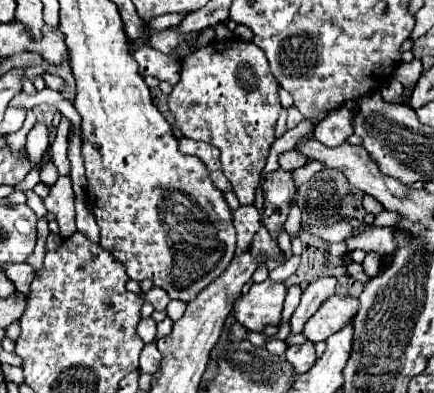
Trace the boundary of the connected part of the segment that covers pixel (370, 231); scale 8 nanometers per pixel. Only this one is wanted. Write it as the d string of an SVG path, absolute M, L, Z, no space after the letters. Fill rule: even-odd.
M346 219L346 221L352 223L352 227L356 229L356 235L346 239L348 251L354 251L354 249L364 249L366 253L376 251L382 257L394 253L396 241L394 241L392 227L372 227L372 225L366 225L364 221L354 221L354 219Z

